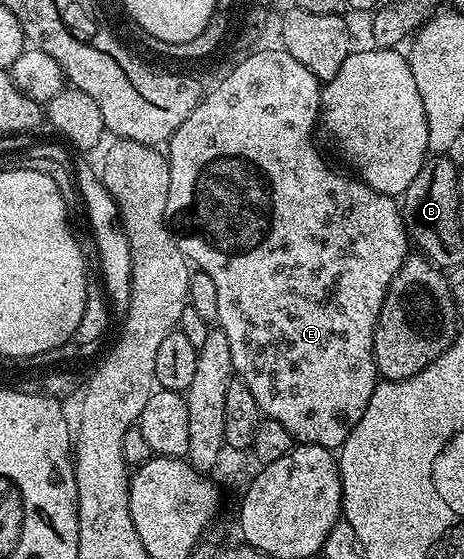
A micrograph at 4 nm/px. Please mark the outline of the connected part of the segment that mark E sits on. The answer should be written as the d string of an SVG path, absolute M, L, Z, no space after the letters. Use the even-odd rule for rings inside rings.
M260 49L245 53L248 55L229 74L223 75L219 88L201 97L194 112L182 120L180 127L168 139L166 157L170 168L170 192L166 196L164 219L168 222L168 230L177 248L195 269L206 272L206 276L214 280L214 288L218 288L218 328L226 332L226 340L230 340L230 360L235 377L244 382L246 388L250 388L261 415L278 420L278 424L284 425L286 432L290 432L297 443L325 446L327 450L335 451L344 445L354 424L362 420L362 412L366 412L370 396L374 396L378 381L372 351L374 332L382 312L382 300L386 300L386 292L390 288L390 280L394 280L398 268L410 253L410 235L404 225L401 203L393 195L378 192L355 176L347 178L331 170L327 160L320 155L312 139L316 126L318 130L322 89L320 79L310 72L310 68L306 68L306 64L298 64L298 60L294 60L288 50Z

